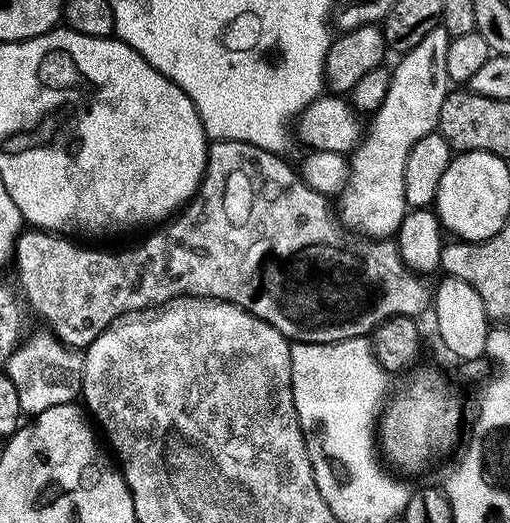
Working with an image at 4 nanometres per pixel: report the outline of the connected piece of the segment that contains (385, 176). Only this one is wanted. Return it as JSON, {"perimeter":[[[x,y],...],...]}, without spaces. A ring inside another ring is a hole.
{"perimeter":[[[435,29],[432,33],[428,33],[428,37],[424,37],[424,41],[420,41],[420,45],[405,52],[399,58],[402,60],[392,67],[388,97],[384,97],[384,105],[380,105],[380,109],[373,112],[371,119],[374,120],[370,123],[370,129],[368,125],[364,138],[349,156],[349,179],[345,193],[339,194],[336,199],[337,214],[351,232],[360,231],[364,235],[370,235],[366,237],[397,236],[398,227],[404,221],[408,210],[406,198],[402,196],[404,193],[404,165],[408,165],[408,153],[412,153],[412,145],[416,145],[420,137],[435,134],[440,117],[440,105],[444,105],[447,95],[452,90],[444,54],[450,41],[451,37],[448,32],[443,29]]]}

